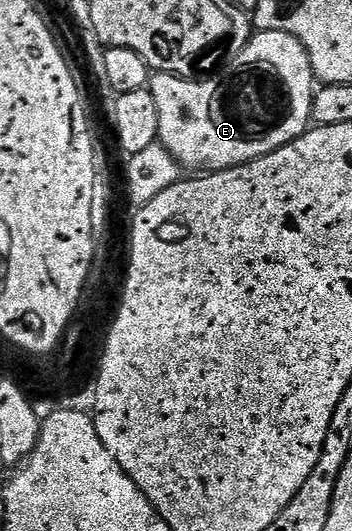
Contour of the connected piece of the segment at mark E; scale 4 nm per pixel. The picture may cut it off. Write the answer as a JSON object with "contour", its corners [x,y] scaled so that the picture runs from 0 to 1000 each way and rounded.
{"contour":[[[736,58],[716,68],[713,79],[679,94],[679,111],[673,121],[659,128],[651,141],[631,149],[608,153],[540,153],[523,145],[494,145],[486,137],[440,137],[426,147],[423,166],[435,186],[446,194],[446,220],[452,224],[452,266],[477,284],[494,292],[511,307],[511,313],[531,311],[543,322],[585,322],[588,326],[625,326],[634,318],[659,318],[676,311],[693,311],[710,303],[727,303],[736,296],[764,292],[798,277],[810,277],[827,266],[838,266],[855,252],[869,250],[886,234],[884,203],[895,192],[901,173],[901,147],[889,126],[878,96],[861,87],[858,79],[844,75],[832,66],[810,58]]]}

